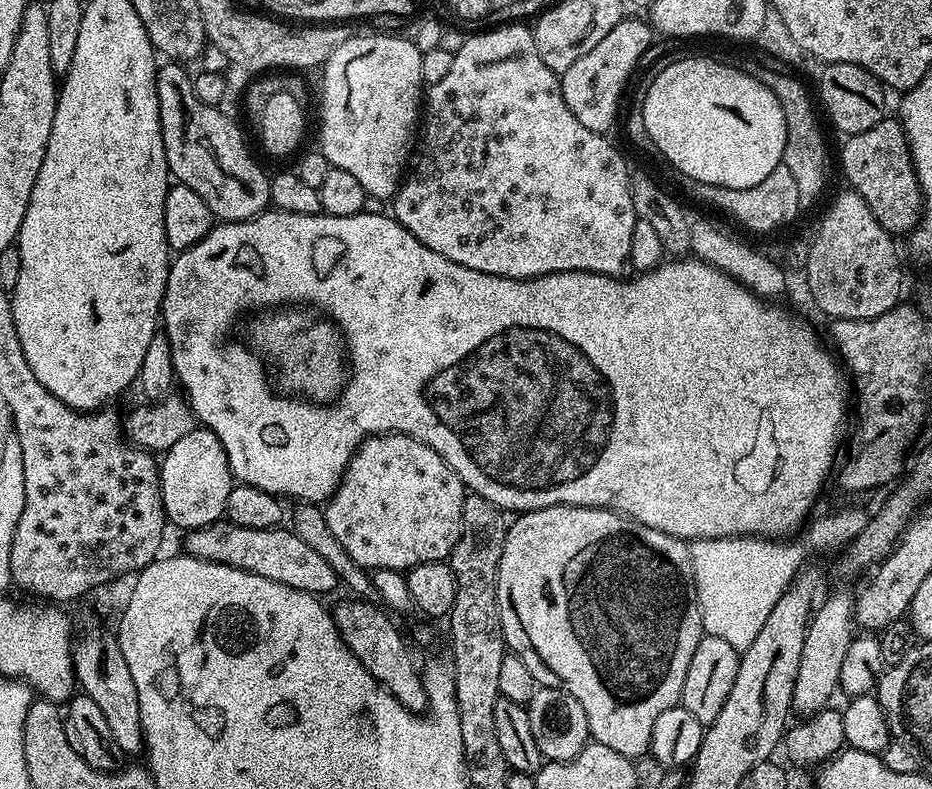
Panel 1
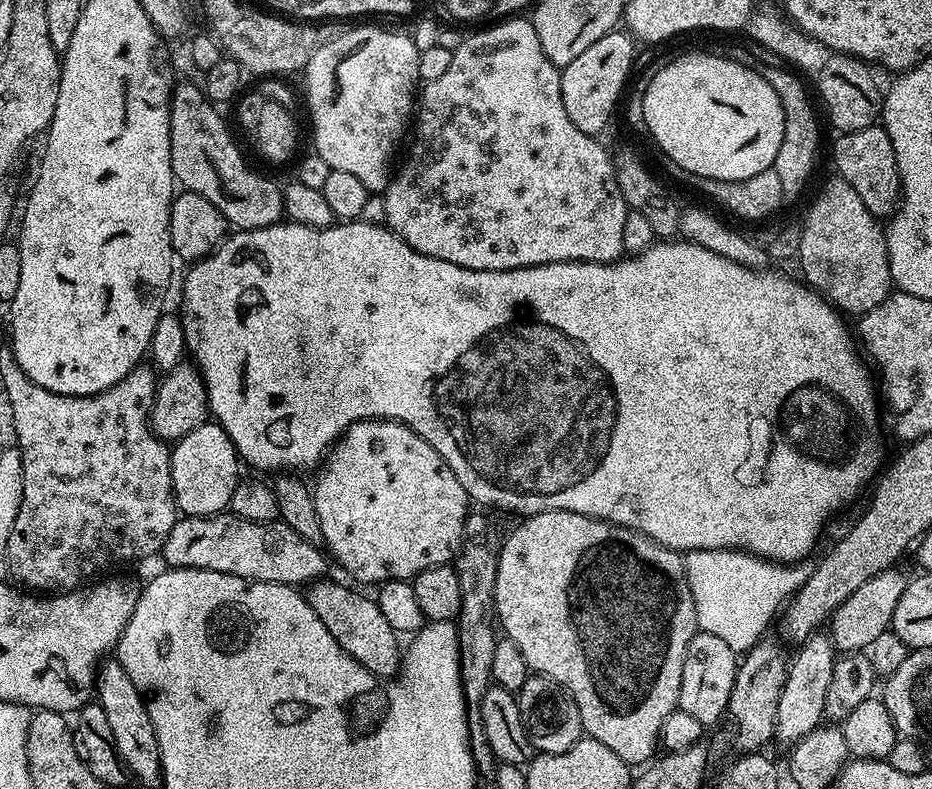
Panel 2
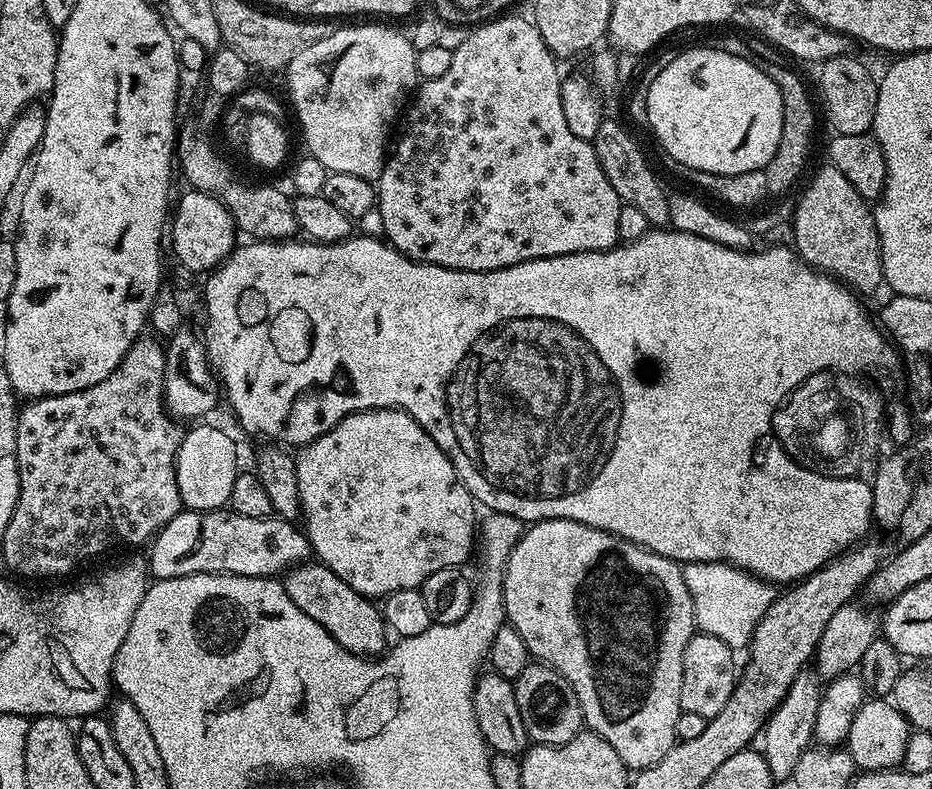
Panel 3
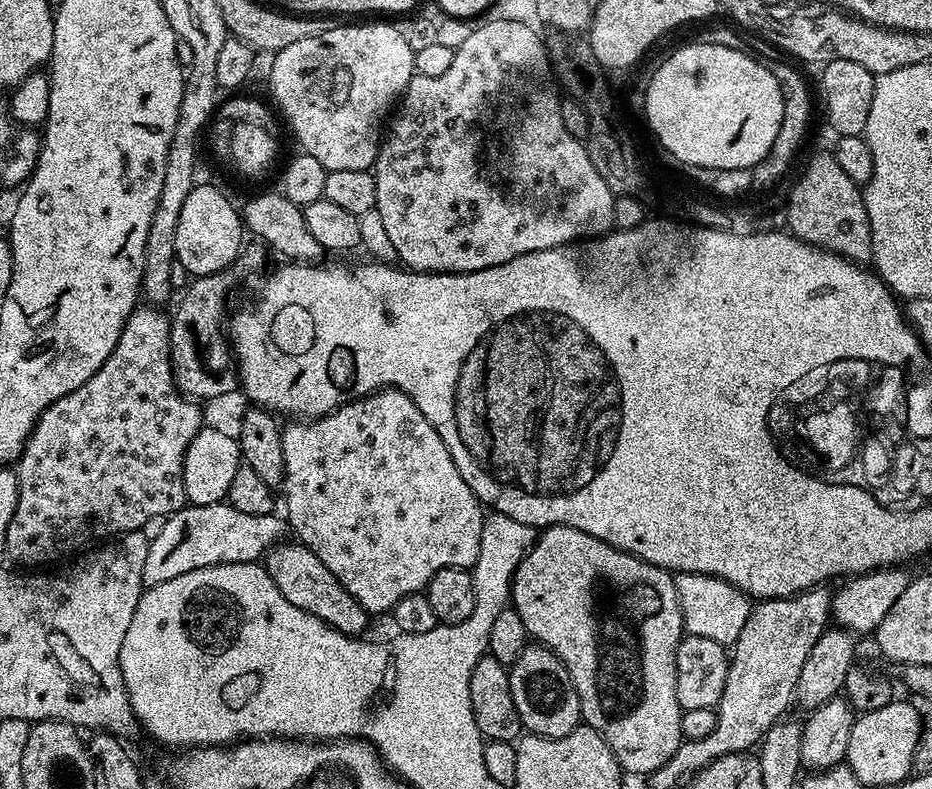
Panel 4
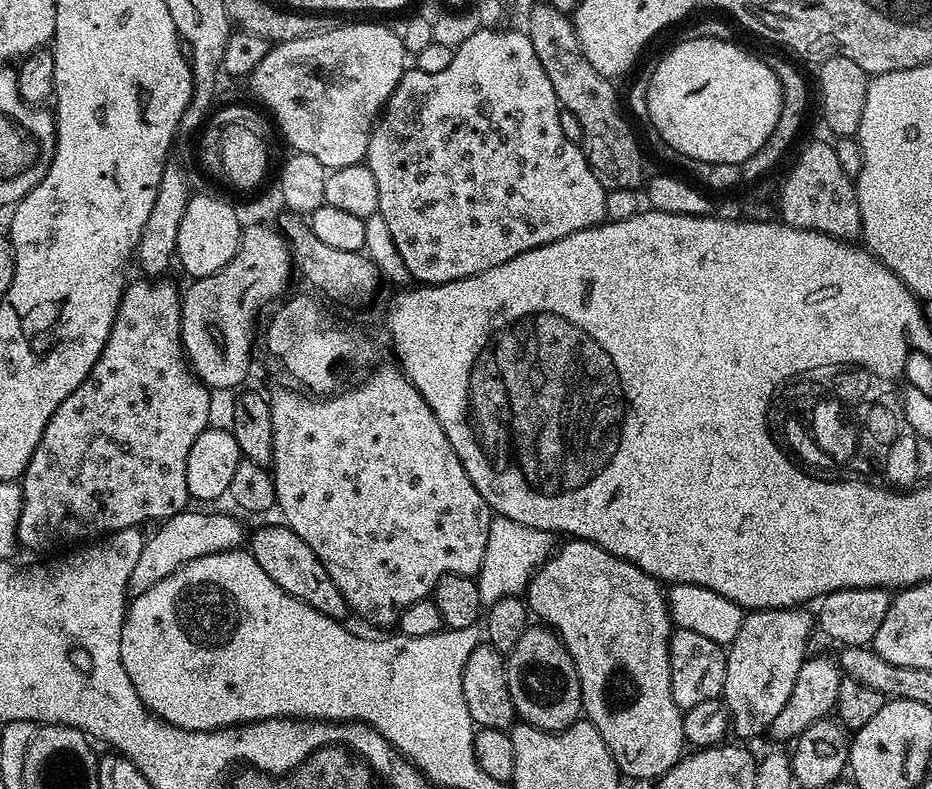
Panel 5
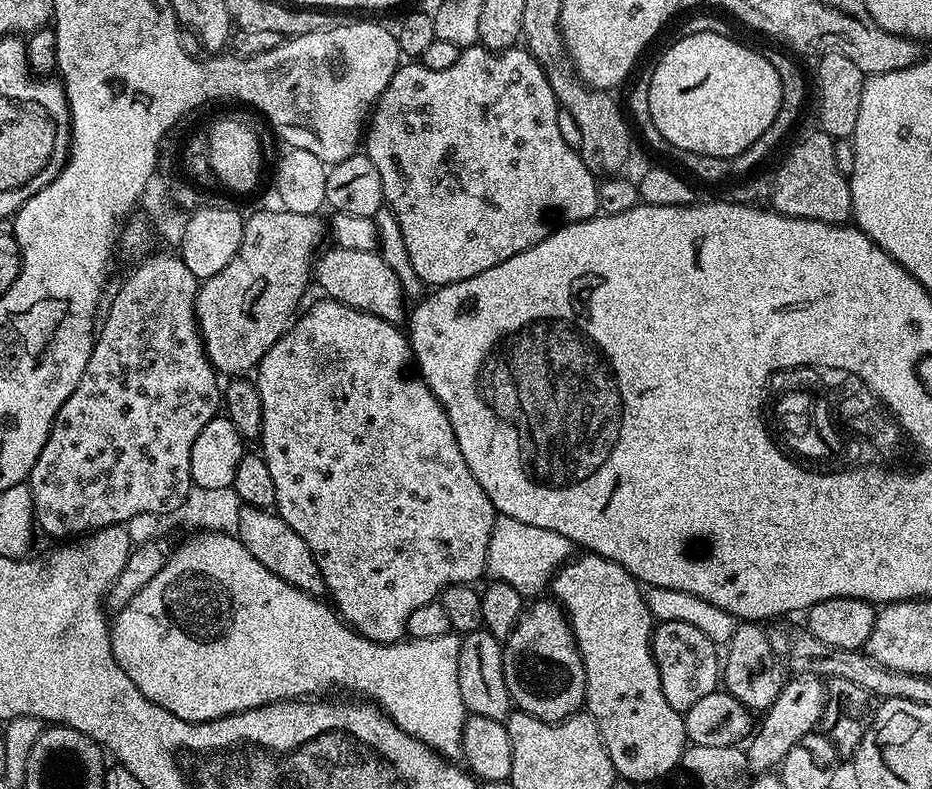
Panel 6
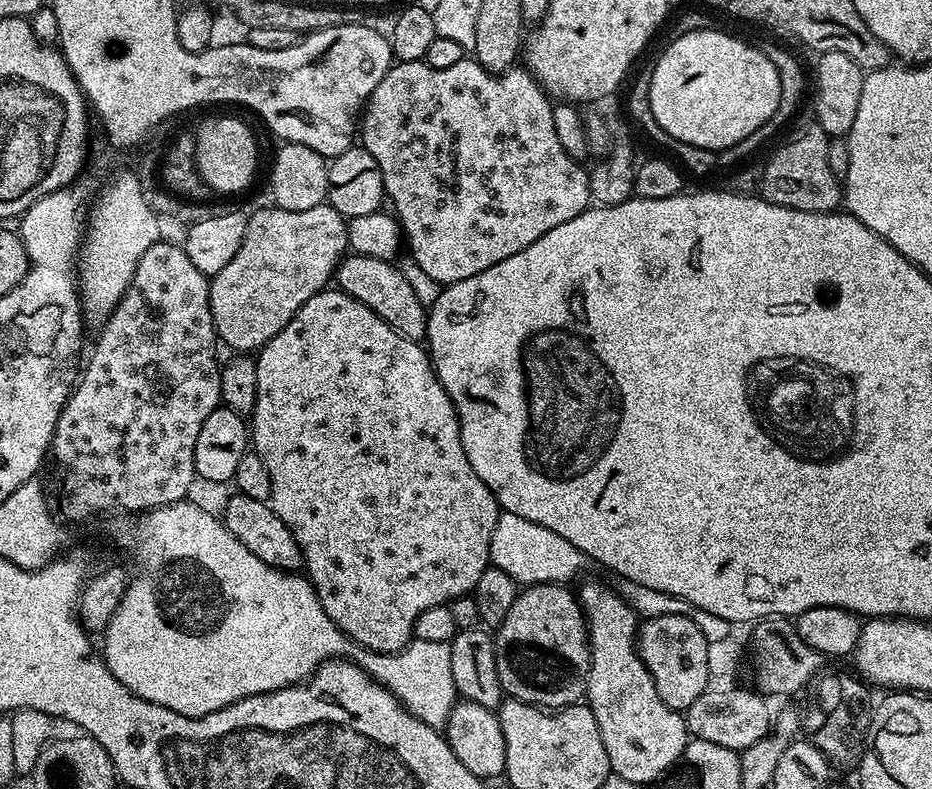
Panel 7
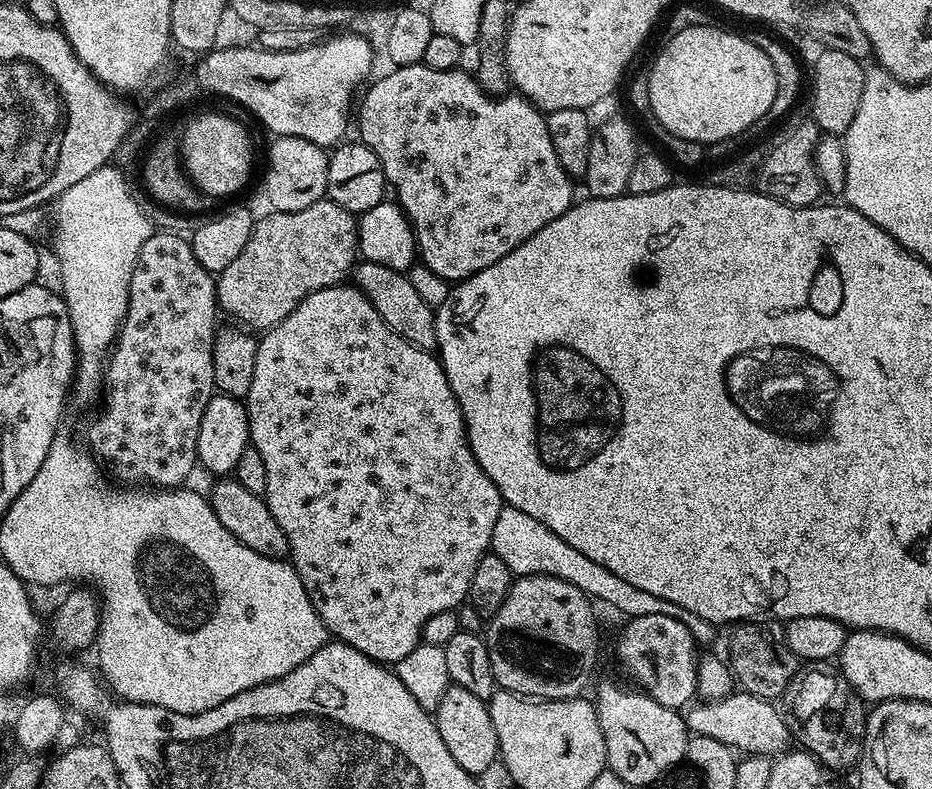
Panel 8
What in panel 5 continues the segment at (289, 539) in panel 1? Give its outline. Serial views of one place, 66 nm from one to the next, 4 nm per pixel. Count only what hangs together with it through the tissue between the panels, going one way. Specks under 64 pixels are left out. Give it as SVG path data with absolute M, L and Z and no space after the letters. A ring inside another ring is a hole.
M185 510L176 516L170 516L159 525L153 536L149 535L142 546L142 554L138 554L138 563L134 566L134 574L130 574L128 591L133 597L140 596L150 586L158 586L162 578L174 574L182 565L190 563L194 558L209 556L215 552L230 552L245 543L246 532L232 516L224 512L192 512Z

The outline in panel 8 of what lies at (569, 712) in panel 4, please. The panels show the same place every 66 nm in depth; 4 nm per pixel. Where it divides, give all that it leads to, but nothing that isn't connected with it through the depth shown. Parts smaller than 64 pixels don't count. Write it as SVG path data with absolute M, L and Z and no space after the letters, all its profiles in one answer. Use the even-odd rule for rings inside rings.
M541 574L513 579L506 602L498 606L498 614L491 616L486 624L490 666L497 685L503 691L537 700L577 699L596 668L596 655L600 652L600 628L592 607L593 601L586 593L570 582L562 582L562 578Z

